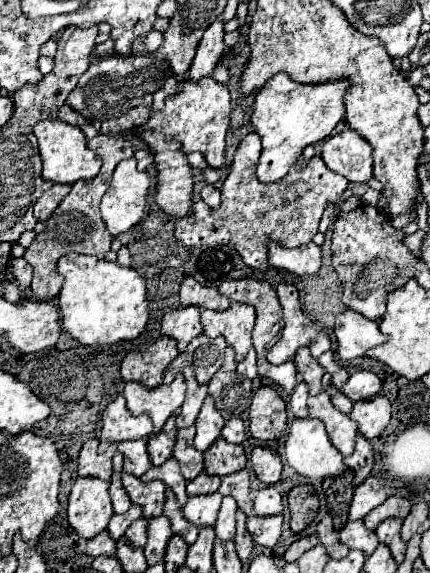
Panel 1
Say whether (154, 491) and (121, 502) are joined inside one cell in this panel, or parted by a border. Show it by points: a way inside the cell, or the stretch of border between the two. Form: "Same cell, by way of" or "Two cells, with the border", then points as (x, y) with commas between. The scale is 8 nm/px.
Two cells, with the border (122, 473), (122, 483), (125, 487), (125, 490), (127, 491), (127, 494), (129, 494), (129, 498), (131, 499), (132, 505)

